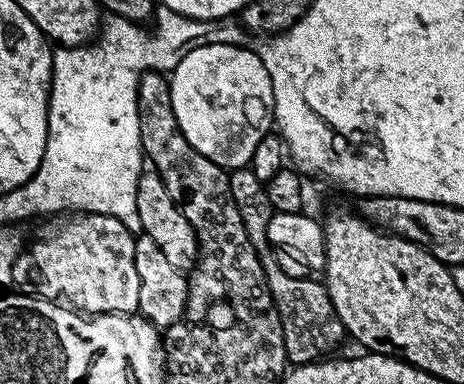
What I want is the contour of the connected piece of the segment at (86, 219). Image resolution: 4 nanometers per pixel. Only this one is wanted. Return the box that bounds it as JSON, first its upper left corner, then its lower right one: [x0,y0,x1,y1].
[32,213,139,317]

